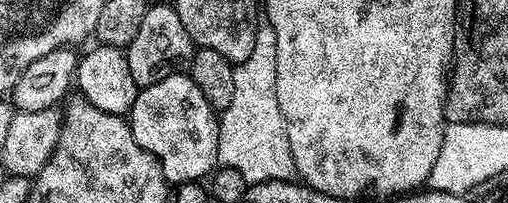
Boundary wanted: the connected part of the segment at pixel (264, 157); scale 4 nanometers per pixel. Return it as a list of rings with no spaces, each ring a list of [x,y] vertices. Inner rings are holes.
[[[265,17],[259,18],[252,53],[235,66],[234,76],[236,93],[232,96],[232,105],[220,113],[218,120],[218,163],[236,169],[248,185],[267,183],[273,179],[293,180],[296,172],[292,149],[288,145],[288,129],[284,113],[280,113],[280,101],[276,101],[276,33]]]

